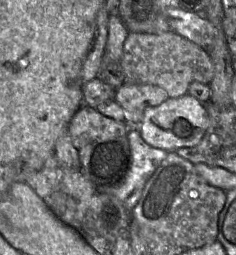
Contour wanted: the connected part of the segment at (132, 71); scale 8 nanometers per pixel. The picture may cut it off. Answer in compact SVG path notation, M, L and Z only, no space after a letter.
M173 31L130 32L124 43L120 65L125 82L159 86L167 92L169 98L187 94L192 82L209 85L214 76L214 65L209 54L194 42Z

